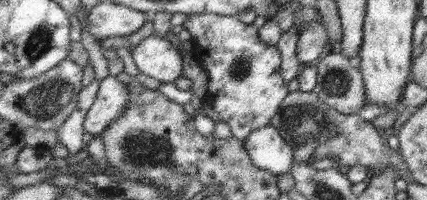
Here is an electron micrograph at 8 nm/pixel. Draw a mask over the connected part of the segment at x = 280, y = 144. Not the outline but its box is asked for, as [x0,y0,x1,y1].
[243,126,292,177]

